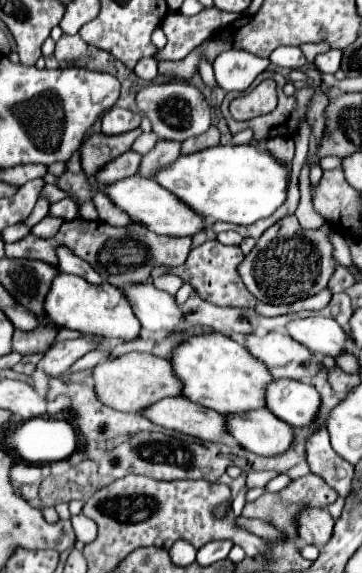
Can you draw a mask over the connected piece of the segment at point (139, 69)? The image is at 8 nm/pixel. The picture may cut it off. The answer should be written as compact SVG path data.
M154 57L143 58L136 64L134 72L146 82L154 81L158 75L158 61Z

